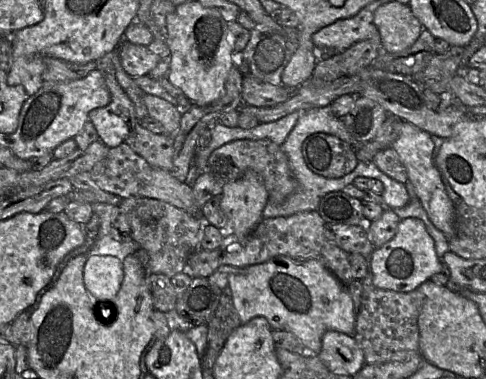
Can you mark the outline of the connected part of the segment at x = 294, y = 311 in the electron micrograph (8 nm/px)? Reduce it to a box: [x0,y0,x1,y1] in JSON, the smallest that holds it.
[228,256,357,355]

